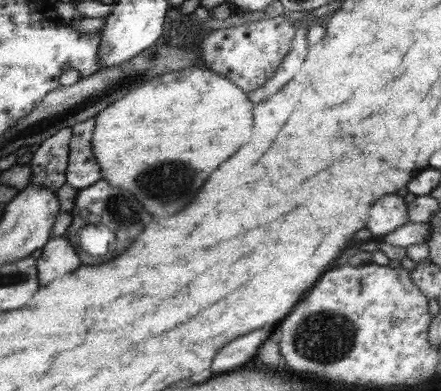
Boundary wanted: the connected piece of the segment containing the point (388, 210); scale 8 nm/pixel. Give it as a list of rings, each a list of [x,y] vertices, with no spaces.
[[[398,195],[384,196],[384,200],[380,200],[380,204],[374,204],[376,208],[372,208],[372,214],[368,214],[366,229],[372,235],[372,241],[380,240],[406,223],[407,204],[402,197]]]

